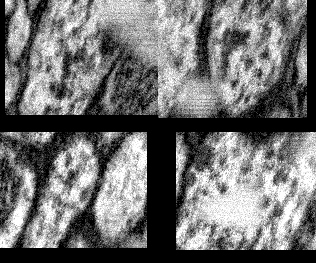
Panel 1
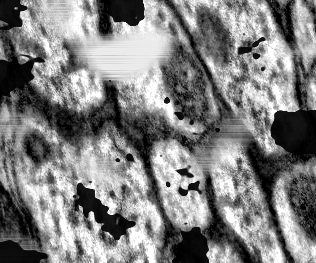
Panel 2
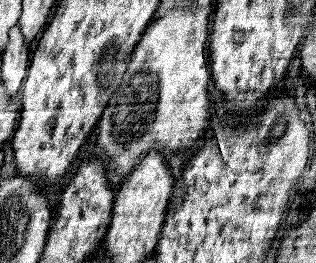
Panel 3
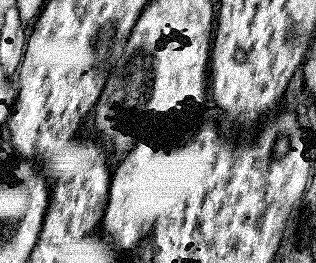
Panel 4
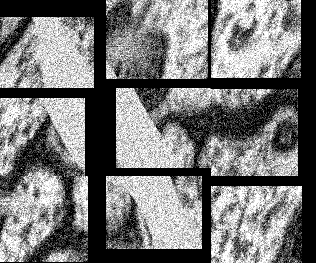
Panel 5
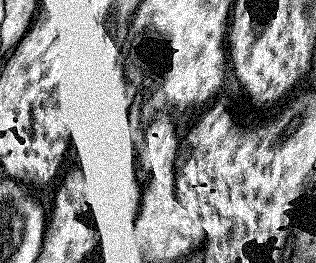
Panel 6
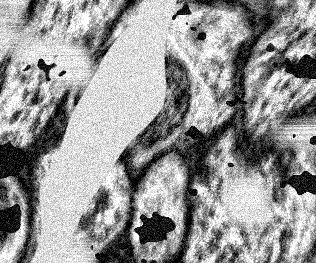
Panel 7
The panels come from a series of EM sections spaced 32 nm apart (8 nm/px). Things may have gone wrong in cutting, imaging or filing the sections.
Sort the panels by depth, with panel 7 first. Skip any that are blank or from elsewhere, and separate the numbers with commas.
7, 1, 6, 3, 4, 5, 2

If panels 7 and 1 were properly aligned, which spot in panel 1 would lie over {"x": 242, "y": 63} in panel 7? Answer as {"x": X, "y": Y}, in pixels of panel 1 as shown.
{"x": 205, "y": 39}

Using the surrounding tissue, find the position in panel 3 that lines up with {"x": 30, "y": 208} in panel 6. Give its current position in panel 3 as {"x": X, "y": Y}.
{"x": 37, "y": 205}

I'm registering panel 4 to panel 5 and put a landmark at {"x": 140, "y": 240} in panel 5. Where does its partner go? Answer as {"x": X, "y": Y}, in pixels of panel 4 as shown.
{"x": 155, "y": 252}

